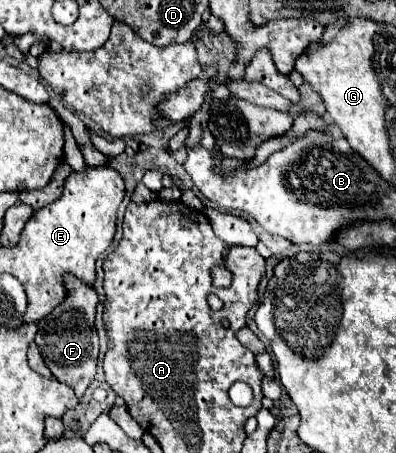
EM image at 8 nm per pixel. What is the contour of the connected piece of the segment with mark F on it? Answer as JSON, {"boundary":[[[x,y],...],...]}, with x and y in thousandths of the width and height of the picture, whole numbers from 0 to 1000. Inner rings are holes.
{"boundary":[[[164,603],[164,638],[164,664],[154,664],[154,673],[144,673],[134,691],[93,709],[98,731],[88,757],[134,832],[144,832],[154,845],[169,845],[194,876],[210,876],[215,859],[240,832],[240,806],[250,784],[250,744],[240,726],[245,647],[230,629],[215,629],[210,620],[194,620],[194,611],[179,611],[179,603]]]}

